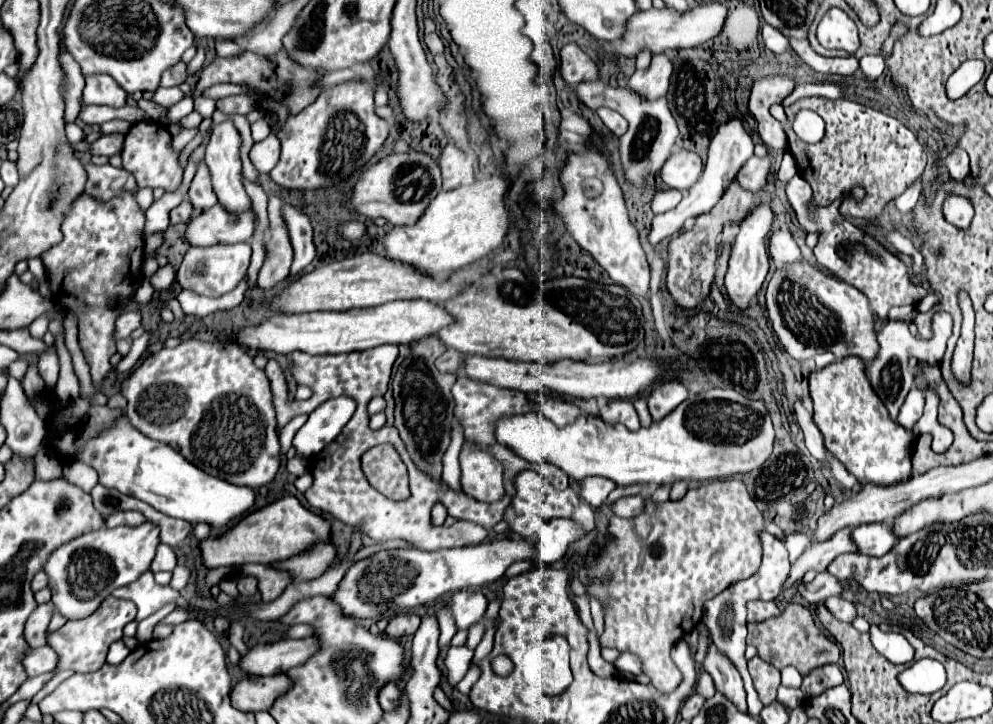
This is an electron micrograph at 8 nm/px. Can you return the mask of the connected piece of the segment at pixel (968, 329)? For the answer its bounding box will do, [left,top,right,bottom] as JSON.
[951,290,975,384]

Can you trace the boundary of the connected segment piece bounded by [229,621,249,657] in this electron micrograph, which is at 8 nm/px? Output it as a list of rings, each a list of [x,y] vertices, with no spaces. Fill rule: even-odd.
[[[232,621],[230,625],[230,643],[238,650],[241,657],[249,651],[243,642],[244,626],[239,621]]]

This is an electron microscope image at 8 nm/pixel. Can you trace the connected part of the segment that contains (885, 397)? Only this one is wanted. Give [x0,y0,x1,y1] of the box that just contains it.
[867,311,953,420]

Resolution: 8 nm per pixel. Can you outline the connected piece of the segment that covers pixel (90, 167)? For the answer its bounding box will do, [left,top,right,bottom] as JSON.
[83,162,137,200]

